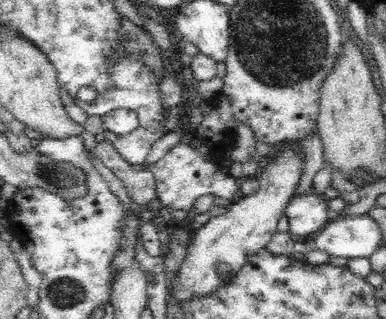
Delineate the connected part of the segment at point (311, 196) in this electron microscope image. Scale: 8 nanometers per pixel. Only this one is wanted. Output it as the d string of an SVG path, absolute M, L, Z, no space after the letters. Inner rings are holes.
M311 186L307 194L291 200L284 214L289 218L289 233L293 236L309 236L323 229L328 224L327 207L332 196L329 191L319 194Z

